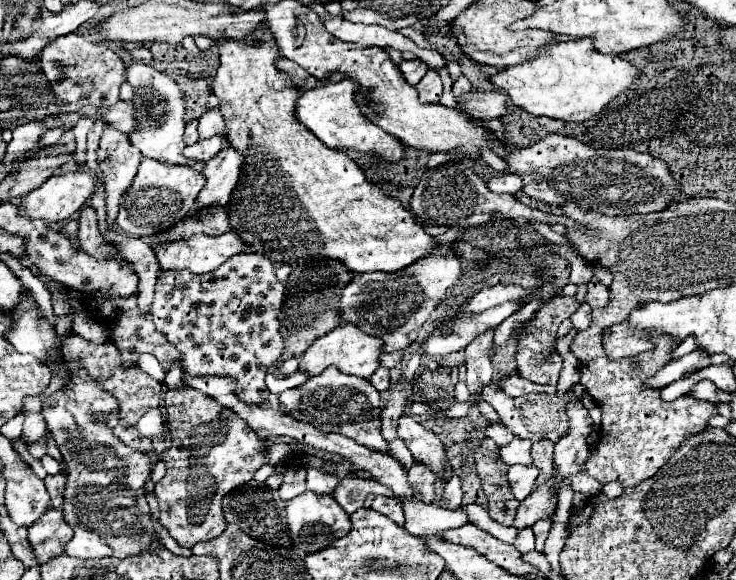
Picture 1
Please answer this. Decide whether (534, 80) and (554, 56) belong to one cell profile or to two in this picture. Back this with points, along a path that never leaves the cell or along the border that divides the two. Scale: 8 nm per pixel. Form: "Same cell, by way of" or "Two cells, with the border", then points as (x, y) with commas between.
Same cell, by way of (551, 73)

